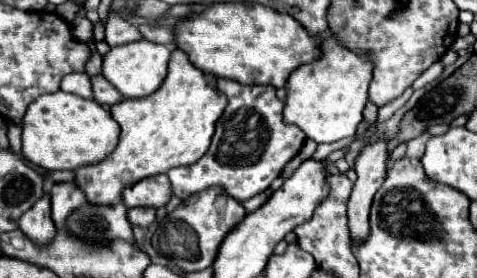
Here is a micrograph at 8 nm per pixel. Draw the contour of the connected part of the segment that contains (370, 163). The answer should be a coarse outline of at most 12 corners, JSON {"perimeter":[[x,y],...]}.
{"perimeter":[[387,141],[367,145],[355,161],[347,203],[353,243],[369,235],[373,195],[385,179]]}

